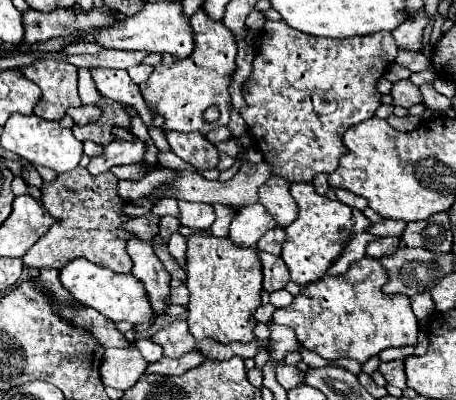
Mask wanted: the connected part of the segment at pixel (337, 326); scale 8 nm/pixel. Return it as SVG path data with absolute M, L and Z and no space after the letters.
M365 256L353 262L345 274L325 274L303 286L287 308L277 308L273 312L273 322L293 328L303 348L327 360L353 358L363 364L389 346L415 346L419 326L411 302L405 294L385 294L381 290L385 282L389 282L385 266Z

